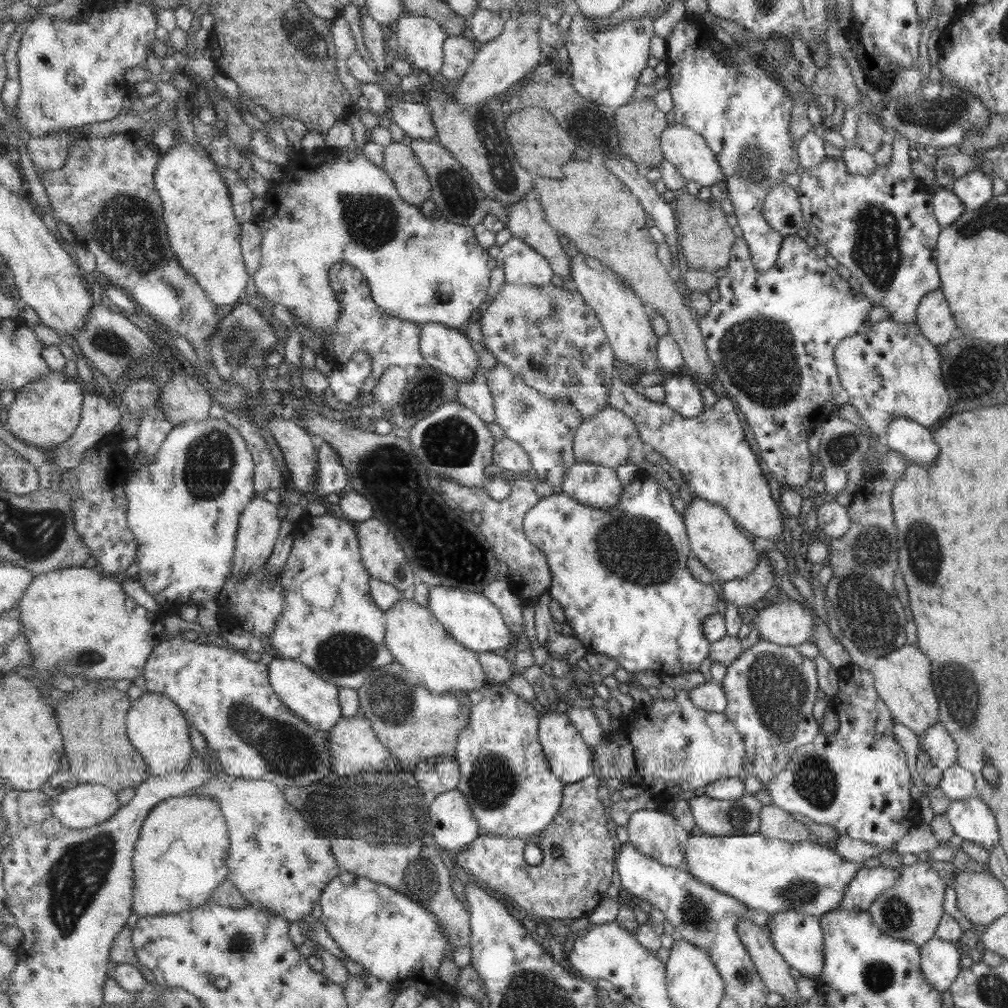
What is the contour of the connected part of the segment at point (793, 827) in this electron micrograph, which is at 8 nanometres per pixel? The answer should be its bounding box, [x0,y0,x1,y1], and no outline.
[758,803,812,842]

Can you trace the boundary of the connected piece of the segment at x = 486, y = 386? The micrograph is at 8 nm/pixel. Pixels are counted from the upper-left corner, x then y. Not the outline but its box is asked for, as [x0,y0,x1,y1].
[458,367,496,424]

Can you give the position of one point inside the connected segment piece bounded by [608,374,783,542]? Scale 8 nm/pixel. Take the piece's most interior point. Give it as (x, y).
(708, 451)

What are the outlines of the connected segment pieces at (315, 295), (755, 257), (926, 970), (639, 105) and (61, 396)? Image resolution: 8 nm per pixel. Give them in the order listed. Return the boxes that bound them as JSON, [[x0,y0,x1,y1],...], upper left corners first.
[[254,147,491,339],[666,14,798,271],[919,936,961,993],[614,97,669,168],[5,371,85,451]]

